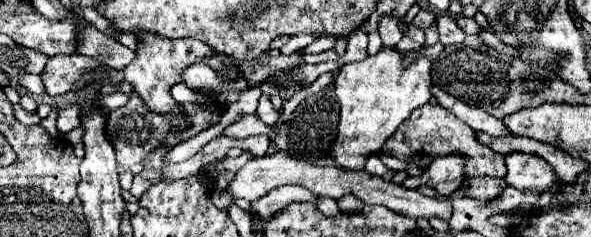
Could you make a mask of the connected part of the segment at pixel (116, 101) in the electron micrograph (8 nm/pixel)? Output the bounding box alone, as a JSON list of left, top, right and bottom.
[105,92,129,110]

